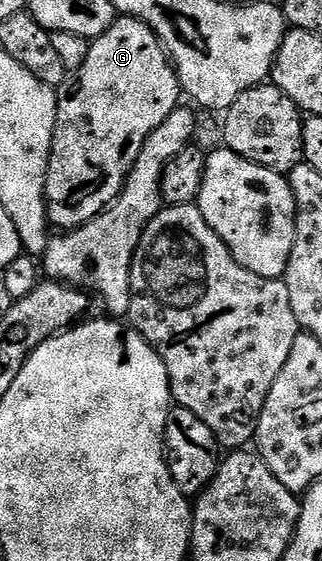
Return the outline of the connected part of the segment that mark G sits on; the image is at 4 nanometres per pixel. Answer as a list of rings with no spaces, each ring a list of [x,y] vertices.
[[[120,16],[110,26],[110,30],[106,30],[91,41],[90,54],[86,54],[86,62],[82,62],[80,69],[59,89],[56,97],[56,129],[48,163],[48,191],[46,193],[49,225],[56,230],[81,228],[84,224],[89,224],[99,212],[103,212],[105,208],[109,207],[112,201],[119,196],[120,191],[124,189],[124,183],[128,180],[128,171],[134,166],[146,138],[151,132],[158,130],[158,126],[162,126],[162,122],[166,122],[168,115],[178,107],[181,100],[180,79],[176,76],[172,61],[168,59],[168,51],[164,49],[163,42],[156,37],[154,30],[150,30],[150,26],[146,26],[146,22],[136,20],[133,16]]]

